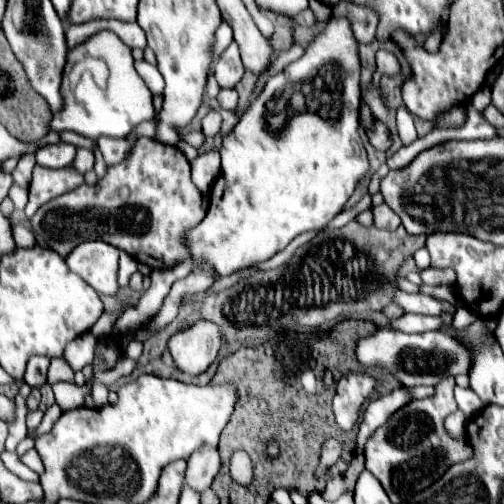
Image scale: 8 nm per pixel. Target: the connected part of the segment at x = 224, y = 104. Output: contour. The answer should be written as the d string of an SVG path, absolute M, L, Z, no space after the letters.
M230 88L230 90L220 90L220 94L218 94L218 104L220 104L220 108L236 110L236 104L238 104L238 92L236 92L234 88Z

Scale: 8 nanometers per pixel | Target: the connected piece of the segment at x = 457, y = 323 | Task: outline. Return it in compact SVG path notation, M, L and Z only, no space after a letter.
M458 304L458 310L456 310L456 314L454 314L454 322L452 322L452 326L454 328L462 328L462 326L468 326L474 318L480 318L474 310L470 310L468 306L462 306L462 304Z

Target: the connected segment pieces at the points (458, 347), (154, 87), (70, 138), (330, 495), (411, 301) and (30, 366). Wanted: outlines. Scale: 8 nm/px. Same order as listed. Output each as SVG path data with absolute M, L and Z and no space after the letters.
M376 330L374 334L358 340L354 354L360 366L382 368L394 374L404 386L434 386L444 376L468 374L470 370L468 350L444 332L406 334L400 330Z
M136 62L136 72L140 74L140 78L144 80L144 84L150 88L150 92L154 96L162 96L164 94L164 78L158 72L156 66L152 66L148 62Z
M71 131L61 132L60 137L62 143L71 143L77 147L83 147L90 150L93 150L97 145L97 142L95 140L83 137Z
M356 456L354 466L350 466L344 476L326 480L326 486L324 486L324 490L320 492L320 494L324 496L324 500L332 502L332 500L336 500L344 490L352 490L354 484L356 484L356 480L358 480L358 474L360 474L362 470L364 470L364 456Z
M396 290L396 294L392 294L392 302L398 304L404 312L418 312L418 314L432 314L432 316L440 316L442 310L454 312L454 306L448 302L440 302L424 294L408 294L404 290Z
M32 356L32 358L28 360L28 364L26 364L24 382L26 382L28 386L42 386L42 384L46 384L48 366L50 366L50 358Z

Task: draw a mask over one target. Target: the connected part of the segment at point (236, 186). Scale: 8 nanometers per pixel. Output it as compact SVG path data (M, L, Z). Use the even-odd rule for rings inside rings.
M330 18L326 30L324 30L318 38L314 38L314 40L310 42L310 46L306 48L304 56L302 56L300 60L288 64L288 66L282 70L282 78L280 78L280 74L272 76L272 78L266 82L266 88L262 90L262 94L260 94L260 96L250 104L250 108L240 116L240 120L238 120L238 124L232 128L232 132L226 134L226 136L222 138L222 150L220 150L220 154L222 154L222 172L220 172L220 174L222 174L222 176L216 178L216 182L214 182L214 186L212 186L212 190L210 190L210 208L208 208L208 214L206 214L206 218L204 218L196 228L192 228L192 230L186 234L186 240L188 240L188 244L190 244L190 254L192 254L192 258L200 258L200 254L202 254L202 256L206 256L206 258L214 264L214 268L216 268L218 274L232 274L232 272L236 272L236 270L242 270L242 268L248 268L248 266L254 266L254 264L260 264L260 262L270 260L276 252L284 250L298 234L304 234L304 232L320 232L320 230L324 230L324 228L344 210L344 204L346 204L348 198L352 196L356 184L358 184L358 182L368 174L368 170L370 170L368 154L366 154L366 148L364 148L364 144L362 144L362 138L360 138L360 134L358 134L358 104L360 104L360 80L358 80L358 76L360 76L358 42L356 42L356 38L354 38L354 34L352 34L352 30L350 30L350 24L348 24L346 18ZM322 68L334 68L334 70L342 76L342 82L344 82L346 78L352 76L352 94L350 94L346 88L342 88L342 92L340 92L342 108L340 108L340 112L338 112L338 120L336 120L336 122L334 122L334 120L324 120L324 118L320 118L318 114L306 112L306 114L294 116L294 118L286 124L286 128L282 128L280 132L276 132L276 134L274 134L274 132L268 132L268 130L266 130L266 122L264 122L266 102L272 100L274 96L278 96L278 94L284 90L282 86L286 86L286 84L302 82L302 80L314 80Z

